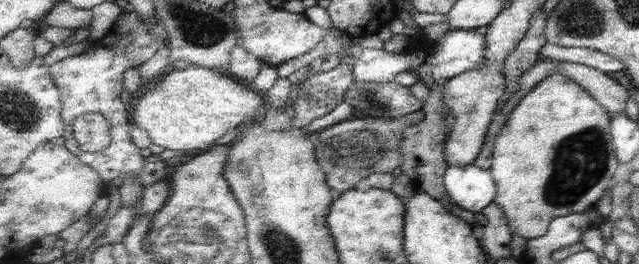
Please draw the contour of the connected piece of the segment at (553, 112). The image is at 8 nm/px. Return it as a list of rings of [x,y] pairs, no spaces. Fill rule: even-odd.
[[[552,74],[520,98],[496,138],[490,168],[498,186],[494,202],[502,206],[515,235],[529,240],[539,238],[548,232],[555,217],[582,213],[594,207],[613,182],[617,166],[612,114],[581,83],[564,74]]]

